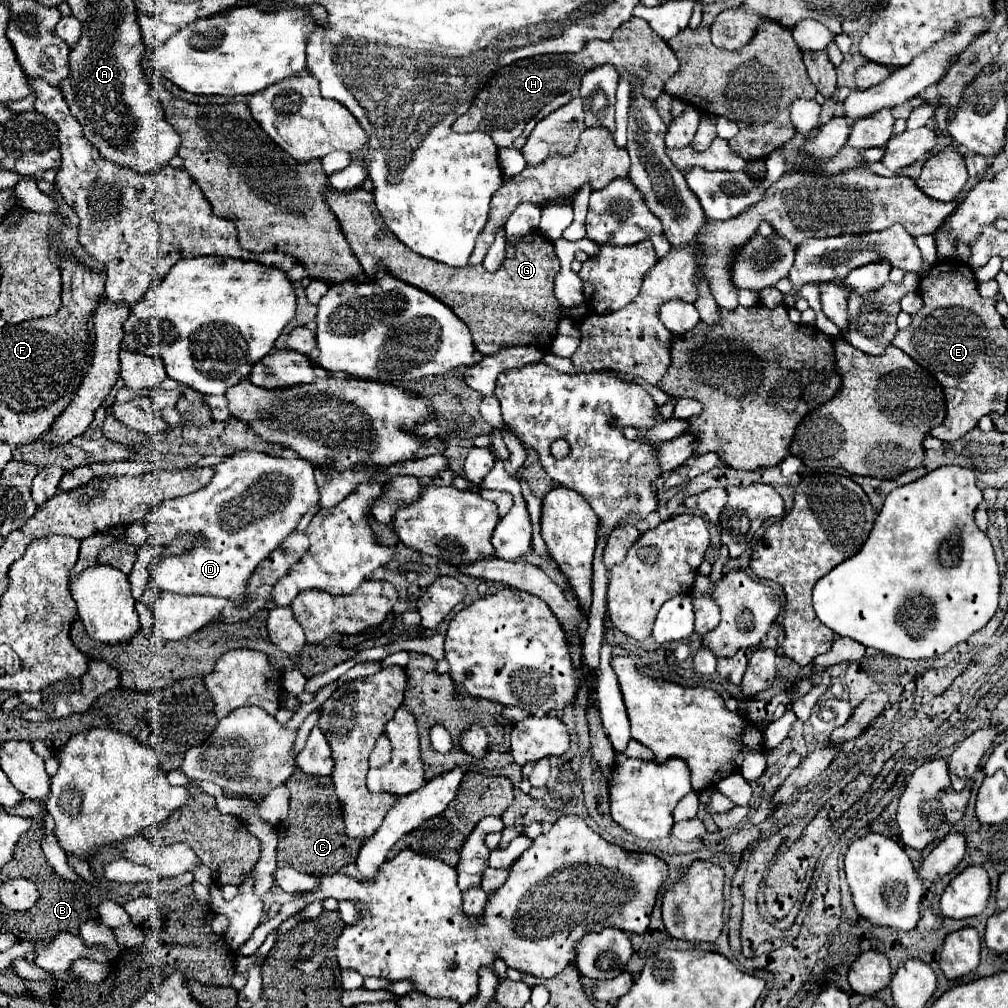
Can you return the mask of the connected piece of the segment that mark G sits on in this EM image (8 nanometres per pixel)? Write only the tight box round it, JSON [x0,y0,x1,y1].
[325,187,561,355]

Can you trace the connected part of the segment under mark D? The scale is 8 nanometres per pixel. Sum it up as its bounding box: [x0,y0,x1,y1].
[125,451,319,601]

